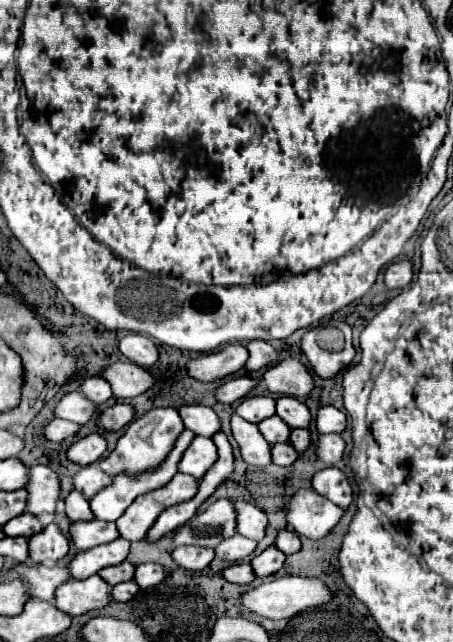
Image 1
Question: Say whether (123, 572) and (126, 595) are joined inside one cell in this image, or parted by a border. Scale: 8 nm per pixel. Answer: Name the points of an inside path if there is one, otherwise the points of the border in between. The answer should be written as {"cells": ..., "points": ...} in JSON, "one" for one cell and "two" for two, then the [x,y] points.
{"cells":"two","points":[[111,586],[117,585],[118,583],[133,580]]}

